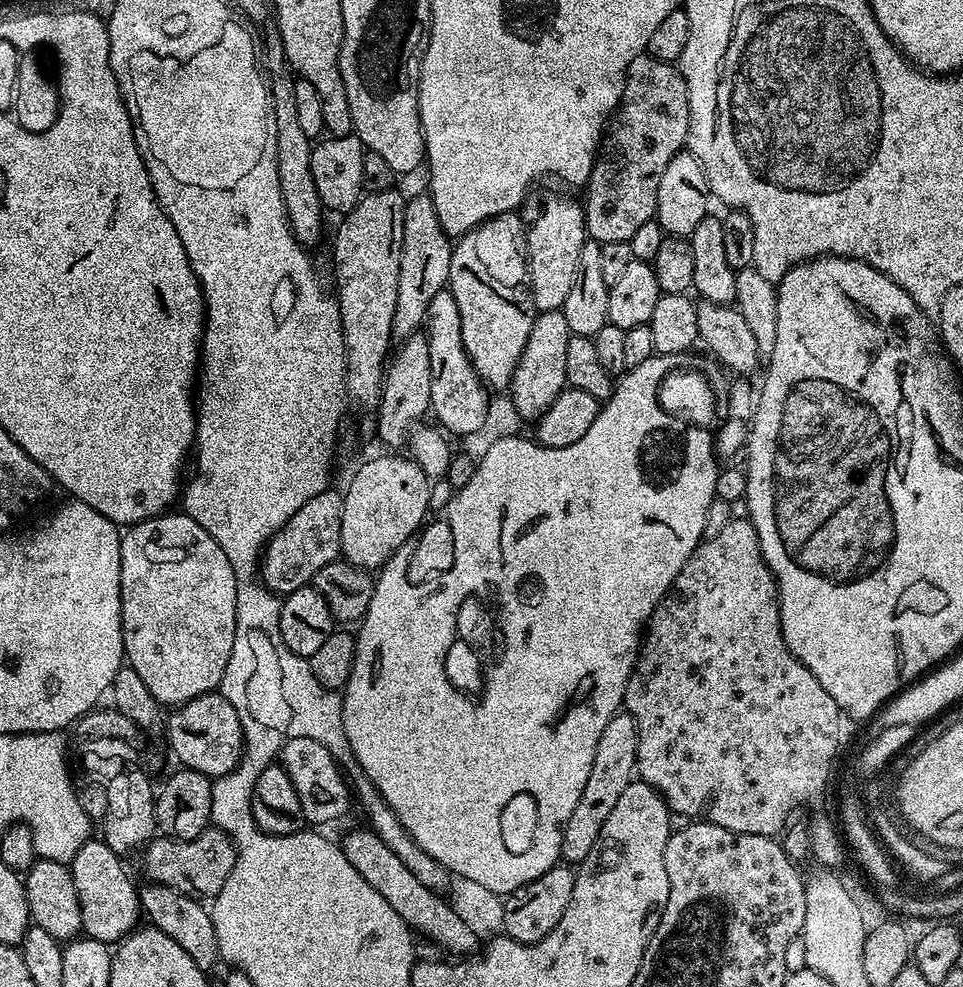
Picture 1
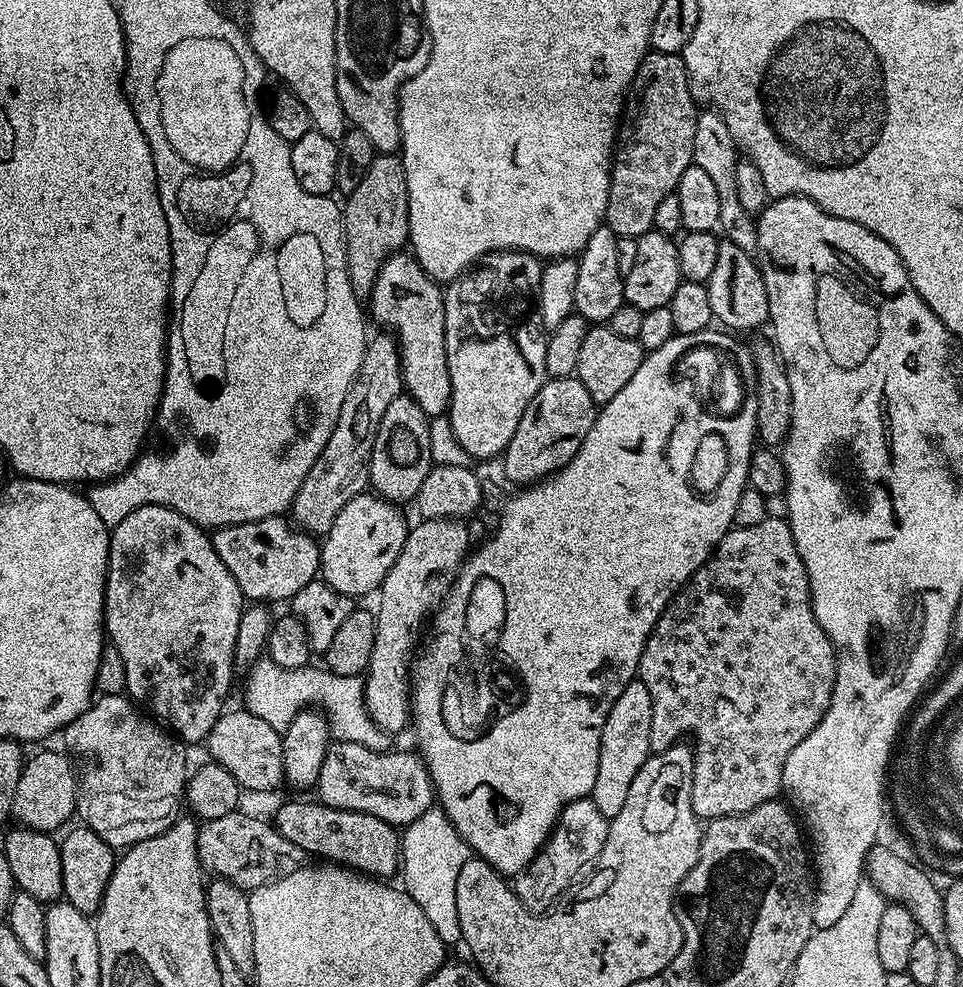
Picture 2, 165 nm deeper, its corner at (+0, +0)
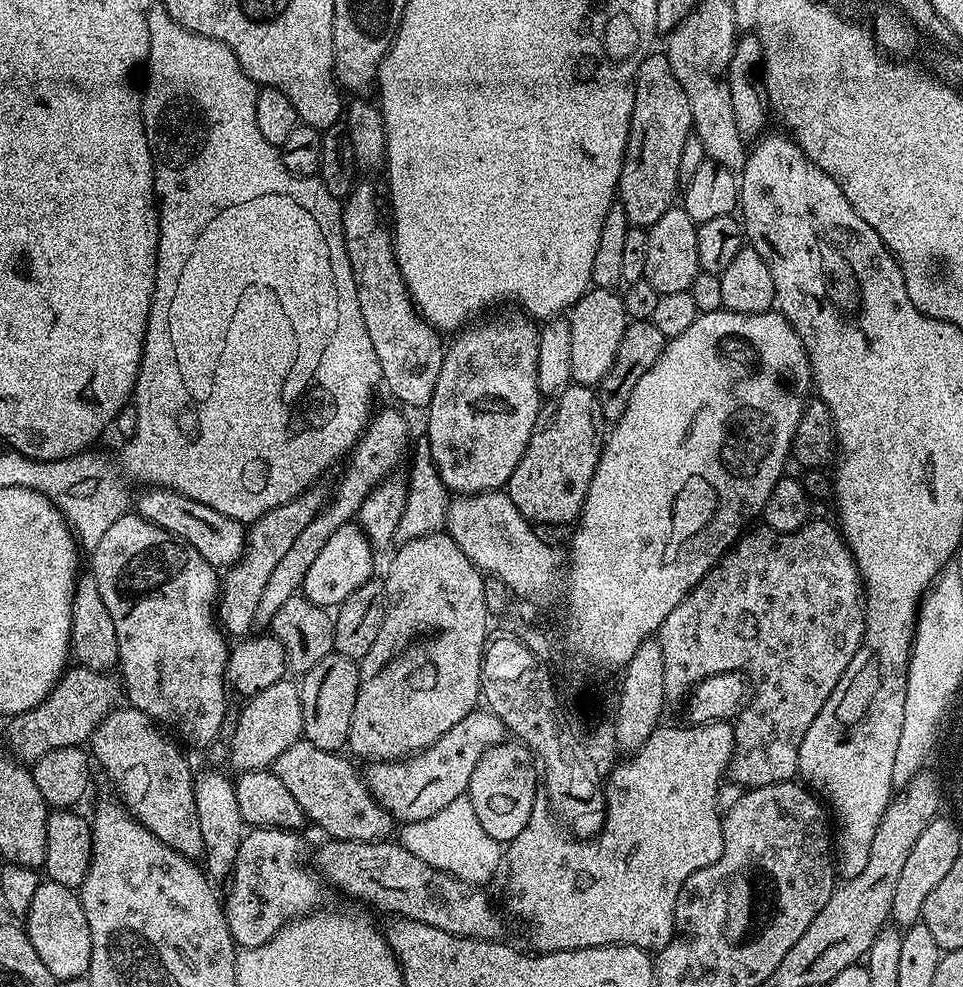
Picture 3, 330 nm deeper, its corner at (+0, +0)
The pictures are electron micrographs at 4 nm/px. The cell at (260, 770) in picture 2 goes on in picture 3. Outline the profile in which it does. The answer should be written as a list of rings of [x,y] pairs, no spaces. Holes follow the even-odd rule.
[[[301,738],[276,759],[274,771],[278,778],[282,778],[286,790],[290,790],[294,802],[298,802],[298,806],[302,806],[305,817],[311,823],[313,820],[325,832],[323,834],[325,837],[333,840],[382,840],[391,837],[393,835],[392,827],[394,827],[392,816],[374,799],[368,785],[364,782],[363,775],[358,768],[356,772],[356,768],[351,762],[353,763],[347,755],[318,750],[318,746]]]

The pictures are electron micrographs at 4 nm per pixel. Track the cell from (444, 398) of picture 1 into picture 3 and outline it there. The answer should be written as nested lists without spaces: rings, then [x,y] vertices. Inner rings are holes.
[[[361,179],[342,202],[342,234],[358,290],[362,322],[366,322],[366,334],[374,342],[374,354],[378,354],[383,387],[392,391],[397,405],[424,410],[432,400],[434,386],[438,386],[446,344],[440,341],[441,333],[416,311],[398,270],[394,233],[389,224],[381,189],[379,192],[370,181]]]

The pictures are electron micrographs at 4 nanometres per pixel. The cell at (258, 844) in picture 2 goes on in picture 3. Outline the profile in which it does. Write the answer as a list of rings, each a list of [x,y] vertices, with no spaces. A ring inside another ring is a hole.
[[[328,838],[323,842],[325,844],[316,852],[314,868],[331,887],[333,884],[350,896],[366,900],[386,912],[392,912],[388,914],[405,916],[408,920],[417,920],[426,926],[446,930],[455,936],[471,936],[473,940],[494,940],[501,935],[499,932],[503,930],[504,924],[500,921],[499,914],[492,909],[492,904],[488,901],[483,887],[470,885],[449,872],[443,872],[422,862],[422,858],[410,854],[410,850],[406,850],[404,845],[395,839],[333,840]]]

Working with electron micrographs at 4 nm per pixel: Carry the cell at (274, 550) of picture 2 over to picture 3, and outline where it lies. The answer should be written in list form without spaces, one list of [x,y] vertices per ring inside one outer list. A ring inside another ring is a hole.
[[[148,486],[141,492],[144,493],[135,497],[134,508],[144,520],[194,546],[194,550],[198,550],[198,554],[202,554],[202,558],[217,570],[227,570],[239,562],[244,553],[245,521],[218,514],[218,510],[210,510],[210,506],[202,506],[202,502],[194,502],[194,498],[186,498],[169,488]]]

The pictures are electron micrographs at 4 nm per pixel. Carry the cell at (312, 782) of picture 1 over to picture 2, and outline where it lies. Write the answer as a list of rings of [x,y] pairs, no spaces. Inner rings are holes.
[[[337,740],[329,743],[314,789],[315,795],[320,795],[317,796],[319,803],[338,810],[374,814],[374,818],[382,818],[382,822],[393,826],[403,826],[414,822],[414,818],[422,818],[437,799],[428,765],[415,751],[396,751],[366,750],[366,746],[358,746],[358,742]]]

